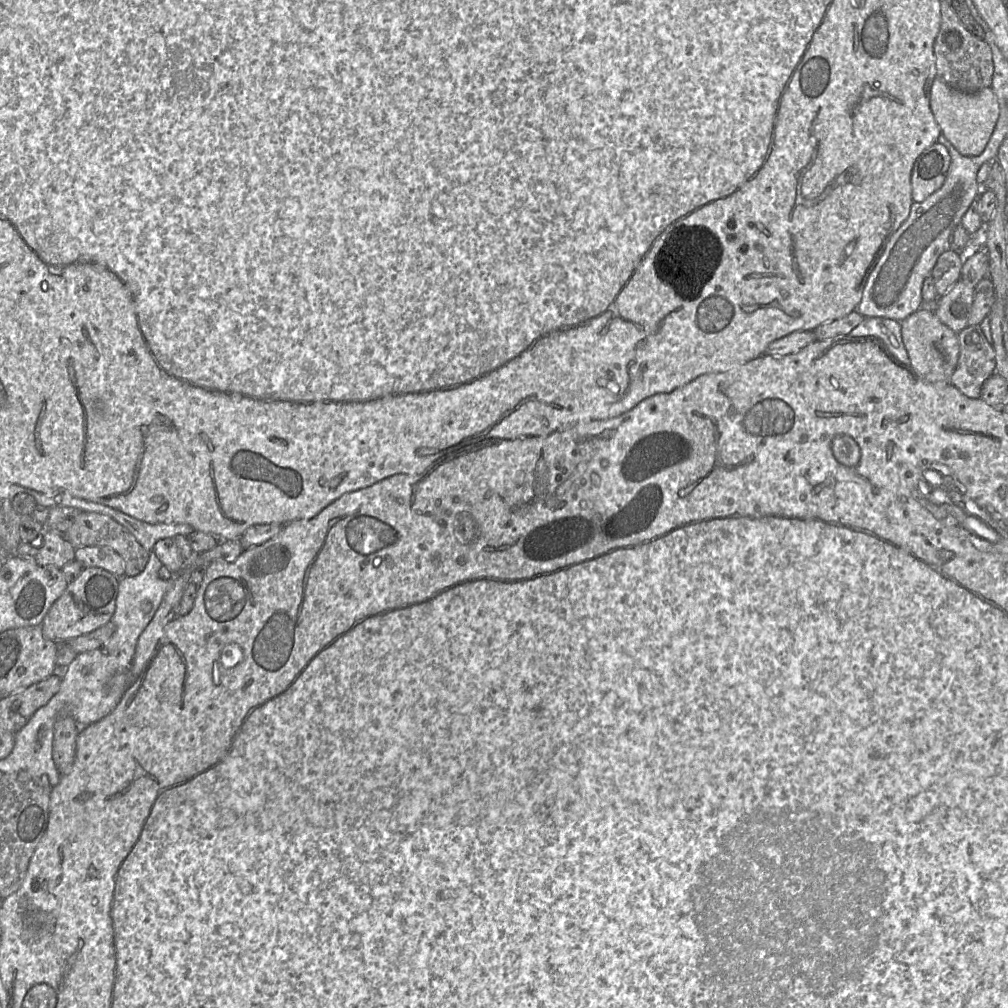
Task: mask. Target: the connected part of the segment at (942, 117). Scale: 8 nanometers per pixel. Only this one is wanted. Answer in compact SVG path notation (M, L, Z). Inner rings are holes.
M935 77L931 86L930 108L944 137L963 156L978 156L983 152L1000 115L1000 105L991 87L983 88L976 93L964 93L953 89L939 77Z

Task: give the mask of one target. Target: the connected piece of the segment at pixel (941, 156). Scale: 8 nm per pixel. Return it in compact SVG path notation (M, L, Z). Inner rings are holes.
M939 141L925 149L915 160L911 173L914 202L922 202L943 185L949 167L950 154Z

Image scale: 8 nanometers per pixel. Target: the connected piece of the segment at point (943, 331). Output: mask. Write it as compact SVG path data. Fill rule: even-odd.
M924 307L900 323L903 343L910 360L909 367L914 373L930 383L950 382L959 357L960 347L957 333L943 324L934 312Z

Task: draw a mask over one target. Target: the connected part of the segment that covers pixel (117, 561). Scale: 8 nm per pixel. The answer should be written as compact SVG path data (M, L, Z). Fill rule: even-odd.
M89 546L75 549L75 561L83 568L102 568L114 576L125 576L125 564L122 557L108 546Z

